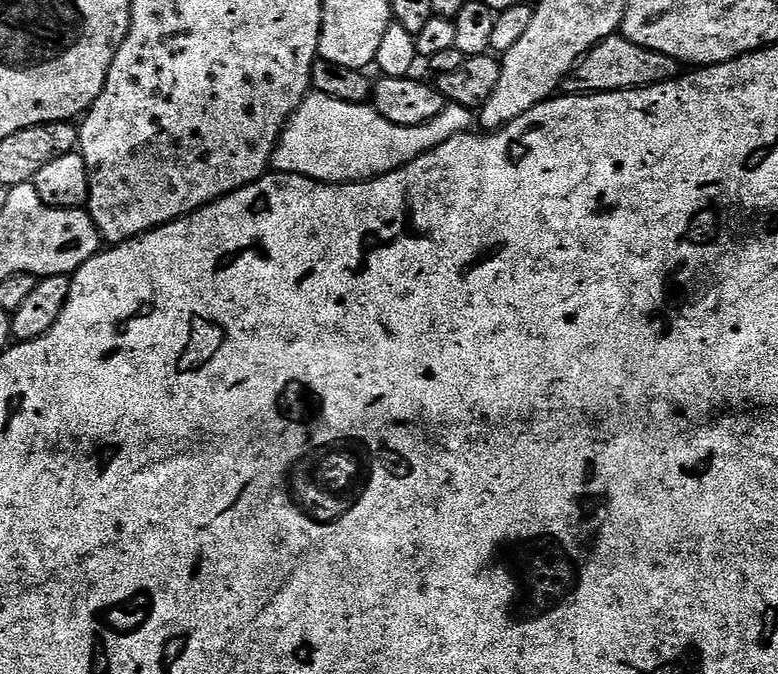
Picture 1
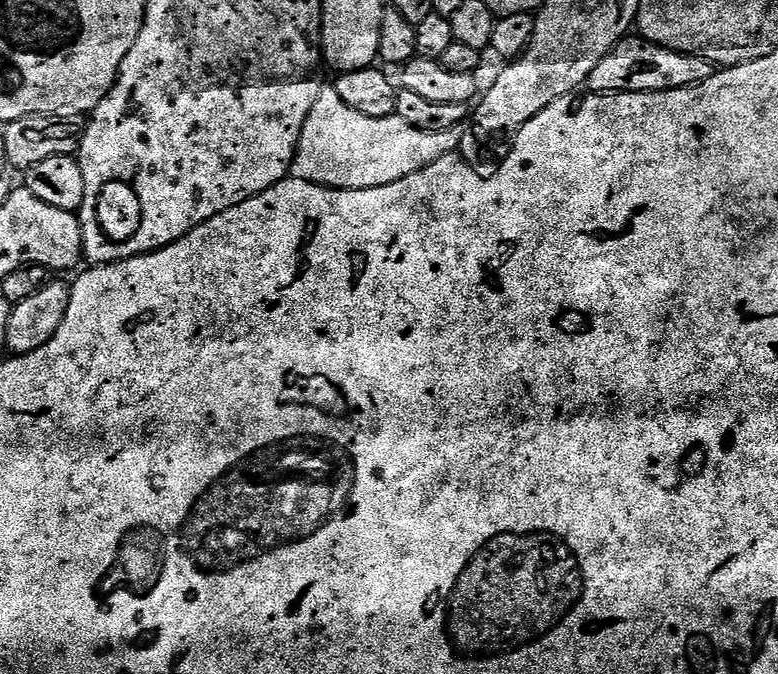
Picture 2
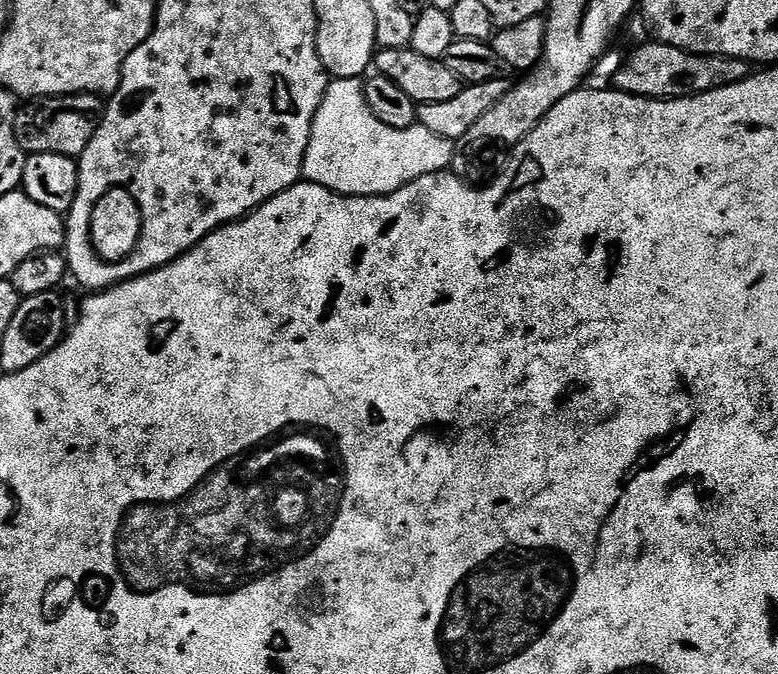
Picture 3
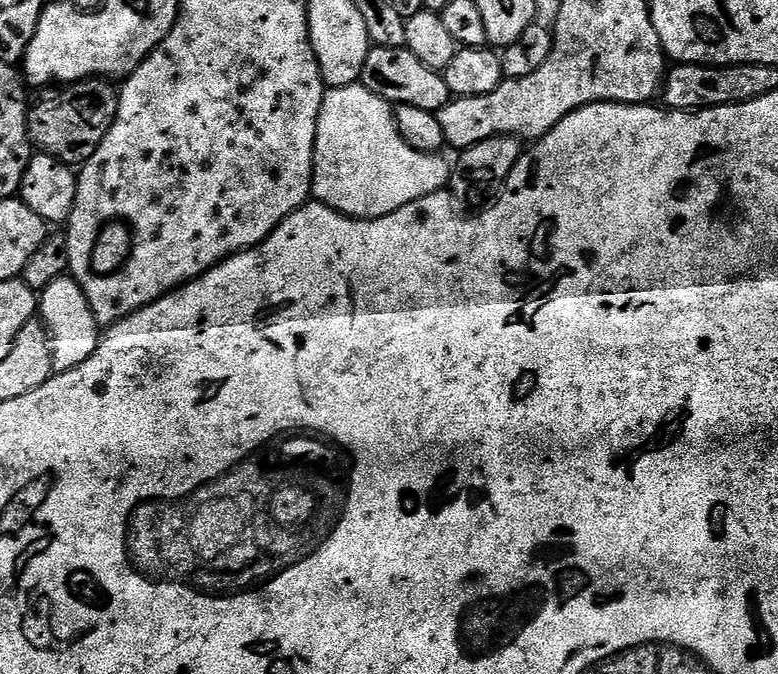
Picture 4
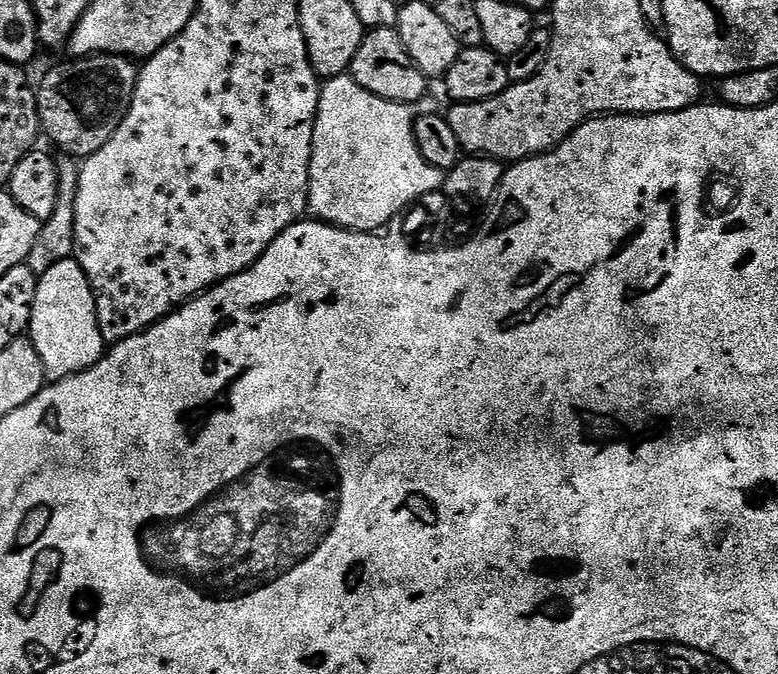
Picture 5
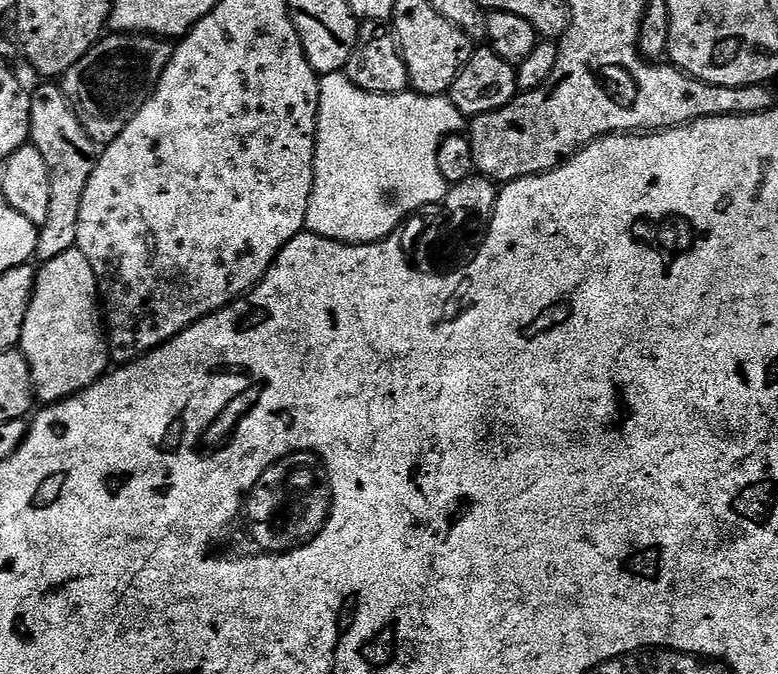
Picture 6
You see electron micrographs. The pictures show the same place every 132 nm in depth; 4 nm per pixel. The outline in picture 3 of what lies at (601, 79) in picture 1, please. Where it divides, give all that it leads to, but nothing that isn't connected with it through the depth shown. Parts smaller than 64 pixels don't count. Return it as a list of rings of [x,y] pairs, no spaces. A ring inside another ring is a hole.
[[[659,42],[644,44],[616,72],[615,91],[628,92],[632,96],[647,96],[653,100],[680,100],[683,96],[697,96],[712,88],[721,88],[723,84],[742,82],[750,74],[750,64],[746,60],[732,60],[728,56],[700,56],[697,52],[688,52],[678,46]]]

